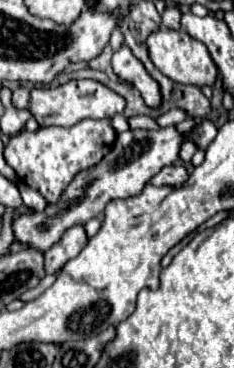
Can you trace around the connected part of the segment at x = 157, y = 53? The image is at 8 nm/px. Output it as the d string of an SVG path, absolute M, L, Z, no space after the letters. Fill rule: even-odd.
M159 27L157 31L153 31L153 35L149 35L145 43L147 43L149 59L153 61L153 65L169 79L183 83L183 85L199 85L199 87L215 83L217 67L213 59L207 55L207 47L201 41L185 35L185 31L173 31L167 27Z

